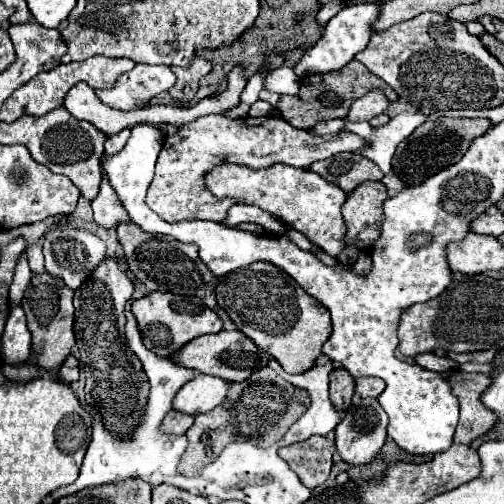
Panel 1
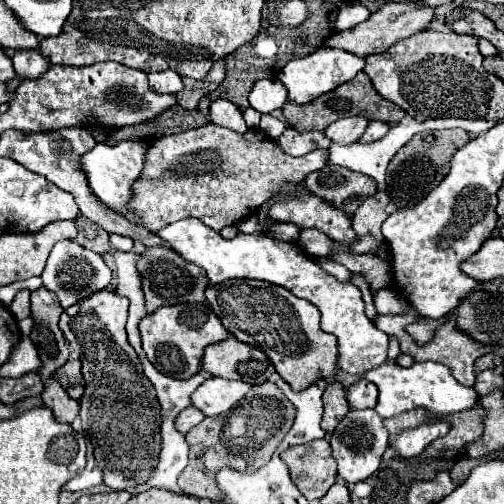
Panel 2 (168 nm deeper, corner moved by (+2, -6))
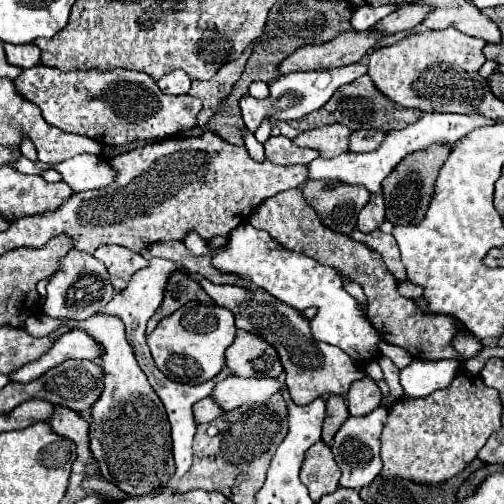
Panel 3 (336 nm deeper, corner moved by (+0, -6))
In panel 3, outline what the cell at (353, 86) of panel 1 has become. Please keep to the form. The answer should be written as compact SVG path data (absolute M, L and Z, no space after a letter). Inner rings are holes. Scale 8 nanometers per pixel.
M364 74L358 80L350 82L348 86L340 86L340 90L336 90L336 94L332 96L332 102L328 102L328 106L316 110L316 114L308 114L296 122L290 122L290 126L298 128L300 132L320 128L320 126L328 126L328 124L344 124L350 130L374 128L374 130L382 130L382 132L392 132L392 130L400 130L400 128L414 124L420 116L422 116L420 110L400 106L400 104L392 102L388 96L380 94L380 90L376 90L376 86L368 78L368 74Z

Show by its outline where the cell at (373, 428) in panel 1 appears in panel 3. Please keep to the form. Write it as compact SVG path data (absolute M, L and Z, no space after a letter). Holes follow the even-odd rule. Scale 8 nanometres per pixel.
M378 406L374 412L360 416L360 418L348 418L342 428L338 430L334 442L332 442L332 454L342 470L340 486L360 490L368 486L382 470L382 460L380 460L380 432L386 422L386 408Z

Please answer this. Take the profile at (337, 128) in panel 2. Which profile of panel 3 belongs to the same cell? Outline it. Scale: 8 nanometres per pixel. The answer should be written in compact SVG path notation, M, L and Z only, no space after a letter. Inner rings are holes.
M332 124L302 132L292 142L300 148L318 150L322 158L336 158L338 154L348 150L348 138L350 138L350 130L346 126Z

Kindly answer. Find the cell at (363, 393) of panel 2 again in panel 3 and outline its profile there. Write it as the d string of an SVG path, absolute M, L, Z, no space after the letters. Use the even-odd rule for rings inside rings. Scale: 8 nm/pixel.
M362 378L354 382L346 396L350 416L364 416L372 412L374 408L380 406L380 400L382 400L382 392L370 378Z

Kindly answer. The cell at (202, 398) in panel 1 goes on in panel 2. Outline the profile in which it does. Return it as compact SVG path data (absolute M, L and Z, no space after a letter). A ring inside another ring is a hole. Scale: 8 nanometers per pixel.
M208 378L198 390L190 396L190 404L202 410L204 416L218 416L230 410L244 394L250 390L250 384L224 380L224 378Z

